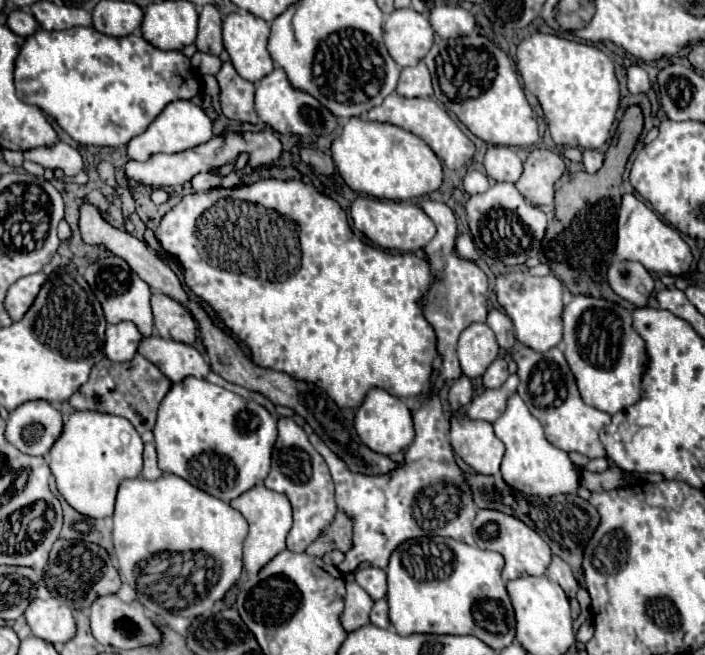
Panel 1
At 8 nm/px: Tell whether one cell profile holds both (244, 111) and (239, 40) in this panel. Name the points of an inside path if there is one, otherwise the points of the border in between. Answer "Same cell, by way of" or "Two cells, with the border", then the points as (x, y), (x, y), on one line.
Two cells, with the border (229, 61), (232, 61), (236, 72), (244, 80), (255, 83)

